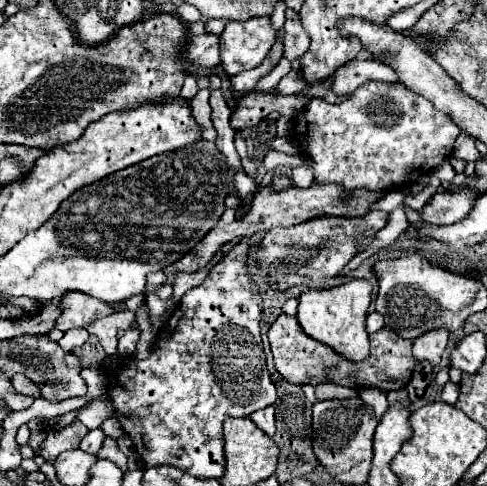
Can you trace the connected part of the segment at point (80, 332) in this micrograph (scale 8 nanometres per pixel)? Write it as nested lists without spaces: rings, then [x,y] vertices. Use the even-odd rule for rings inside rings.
[[[73,328],[73,330],[65,332],[65,336],[59,340],[59,344],[63,346],[63,350],[73,352],[75,348],[83,346],[87,342],[87,338],[89,338],[89,332],[85,328]]]

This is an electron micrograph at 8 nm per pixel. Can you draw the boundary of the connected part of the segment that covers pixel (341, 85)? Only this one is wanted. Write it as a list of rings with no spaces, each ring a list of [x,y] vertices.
[[[353,60],[347,66],[337,70],[333,78],[333,94],[347,96],[369,80],[393,82],[397,80],[397,74],[389,70],[389,66],[383,66],[381,62],[375,62],[375,60]]]

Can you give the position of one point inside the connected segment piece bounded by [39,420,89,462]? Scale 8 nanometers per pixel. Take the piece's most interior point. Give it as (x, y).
(57, 441)

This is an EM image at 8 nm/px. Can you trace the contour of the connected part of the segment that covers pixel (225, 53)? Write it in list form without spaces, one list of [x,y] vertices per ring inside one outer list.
[[[251,18],[245,22],[227,22],[221,34],[221,66],[233,76],[261,66],[275,44],[275,30],[269,18]]]

